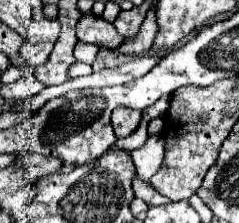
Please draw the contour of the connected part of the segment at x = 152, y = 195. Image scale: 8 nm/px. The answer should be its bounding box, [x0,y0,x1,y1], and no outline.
[133,178,169,206]

